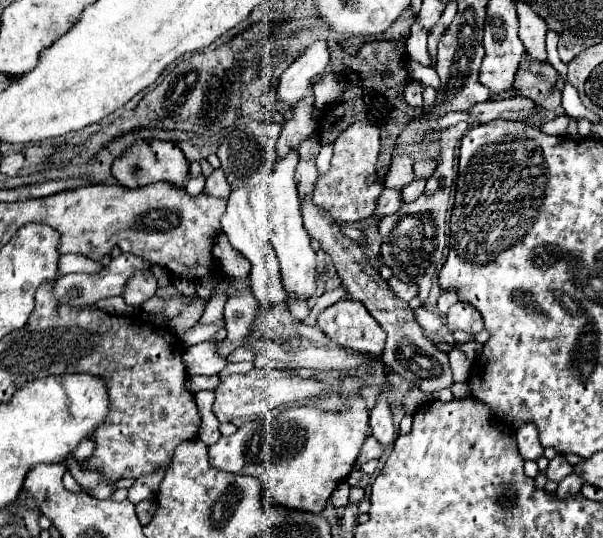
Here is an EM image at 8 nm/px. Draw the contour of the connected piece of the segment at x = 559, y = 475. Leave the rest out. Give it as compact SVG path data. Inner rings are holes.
M556 455L556 457L550 461L550 465L548 465L548 469L546 469L546 475L548 475L550 481L560 483L560 481L562 481L564 477L568 477L572 471L574 471L574 467L564 459L564 455Z

